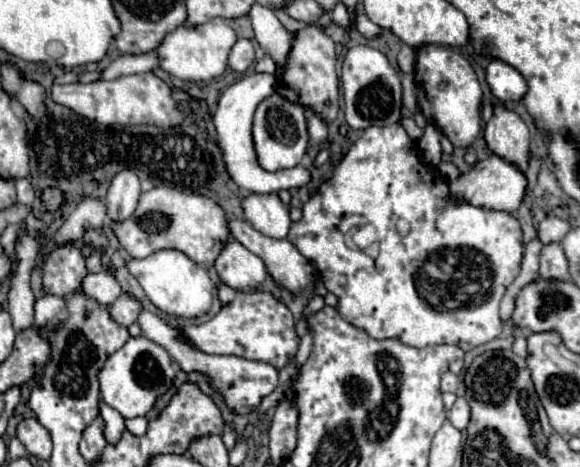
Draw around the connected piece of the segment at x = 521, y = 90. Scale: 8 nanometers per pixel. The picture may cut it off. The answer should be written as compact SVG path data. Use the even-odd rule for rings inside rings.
M493 60L487 66L487 82L501 102L519 102L527 94L525 78L503 60Z

